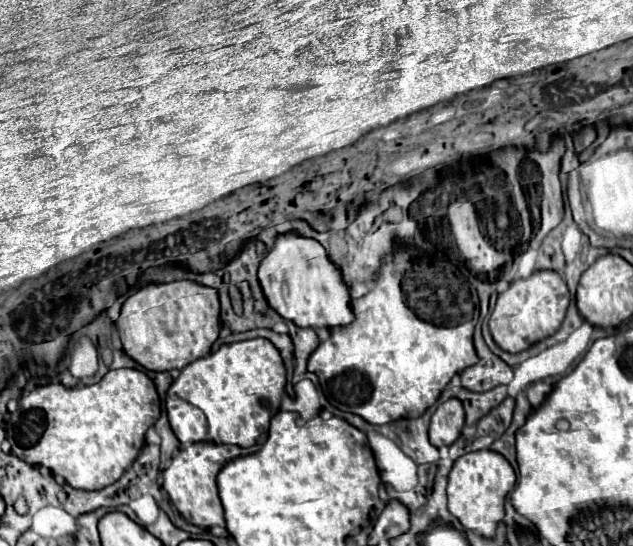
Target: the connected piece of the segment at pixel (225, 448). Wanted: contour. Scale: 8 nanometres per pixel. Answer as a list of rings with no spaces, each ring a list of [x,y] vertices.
[[[190,443],[184,445],[174,457],[168,469],[164,469],[162,477],[162,489],[168,493],[170,501],[174,503],[174,507],[178,509],[178,513],[198,525],[198,527],[214,527],[220,525],[224,527],[224,511],[222,511],[222,503],[218,497],[218,489],[216,489],[216,475],[222,469],[224,463],[228,463],[230,459],[236,459],[240,455],[248,455],[254,453],[258,447],[248,447],[248,449],[238,449],[236,445],[214,445],[214,443]]]

